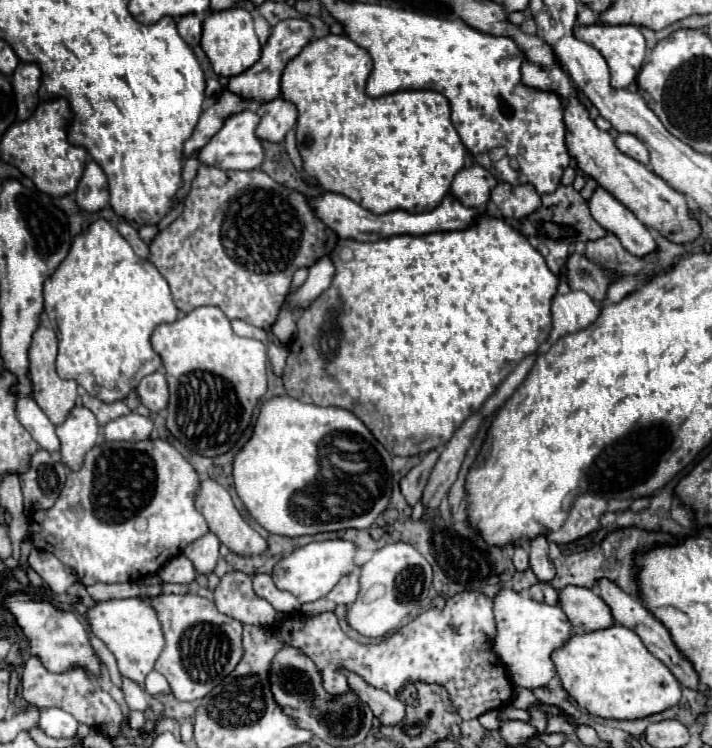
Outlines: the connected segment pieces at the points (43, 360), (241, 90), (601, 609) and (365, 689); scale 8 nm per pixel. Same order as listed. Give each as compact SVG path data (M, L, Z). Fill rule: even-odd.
M43 324L35 330L33 342L29 348L29 380L33 386L33 400L37 406L47 414L47 418L57 426L65 420L65 414L75 406L77 400L77 382L63 380L55 372L55 356L57 356L57 336L51 328L45 328Z
M289 18L289 20L279 22L273 28L273 32L271 32L271 36L267 40L267 46L261 52L259 62L255 66L251 66L249 70L245 70L245 74L229 78L227 90L233 92L233 94L237 94L243 100L253 100L253 102L261 102L261 104L275 100L281 94L279 92L279 82L281 82L281 72L283 72L285 64L301 52L301 48L309 42L311 34L313 34L311 24L305 22L305 20L301 20L301 18Z
M565 586L559 590L559 606L575 632L593 632L613 624L609 606L591 588Z
M349 674L349 684L353 692L365 704L369 704L375 718L379 718L383 726L403 726L405 724L405 704L401 700L385 694L383 690L367 686L363 678L357 678L355 674Z

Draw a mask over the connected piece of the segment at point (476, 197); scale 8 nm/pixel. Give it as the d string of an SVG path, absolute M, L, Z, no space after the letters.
M469 166L457 172L451 192L467 208L481 208L489 202L491 190L497 186L497 180L483 166Z

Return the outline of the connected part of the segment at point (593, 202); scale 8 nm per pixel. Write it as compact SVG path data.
M597 186L589 200L591 216L609 232L613 232L623 246L635 256L647 256L655 250L655 238L637 216L623 206L611 192Z

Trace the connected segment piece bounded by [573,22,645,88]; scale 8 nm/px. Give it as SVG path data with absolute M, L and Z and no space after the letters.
M589 24L589 26L575 26L575 36L601 52L609 70L611 70L611 86L613 88L627 88L635 78L645 60L645 38L637 26L609 26L609 24Z

